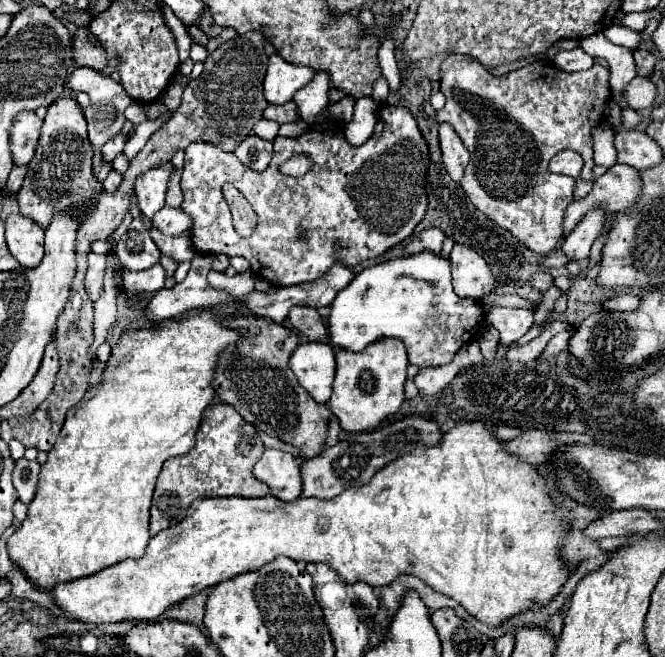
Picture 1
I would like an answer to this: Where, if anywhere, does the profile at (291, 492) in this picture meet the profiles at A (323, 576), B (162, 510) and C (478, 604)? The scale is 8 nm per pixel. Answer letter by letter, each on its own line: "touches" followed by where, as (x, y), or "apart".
A: apart
B: touches (257, 477)
C: touches (283, 500)

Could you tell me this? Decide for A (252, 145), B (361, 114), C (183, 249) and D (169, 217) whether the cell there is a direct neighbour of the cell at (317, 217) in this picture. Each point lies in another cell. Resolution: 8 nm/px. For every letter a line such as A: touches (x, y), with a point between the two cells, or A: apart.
A: touches (251, 167)
B: touches (367, 138)
C: touches (192, 243)
D: touches (189, 217)

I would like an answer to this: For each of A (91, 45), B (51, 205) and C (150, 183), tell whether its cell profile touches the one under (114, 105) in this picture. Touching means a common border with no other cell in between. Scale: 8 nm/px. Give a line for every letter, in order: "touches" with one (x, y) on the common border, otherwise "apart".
A: touches (89, 67)
B: touches (87, 128)
C: apart

